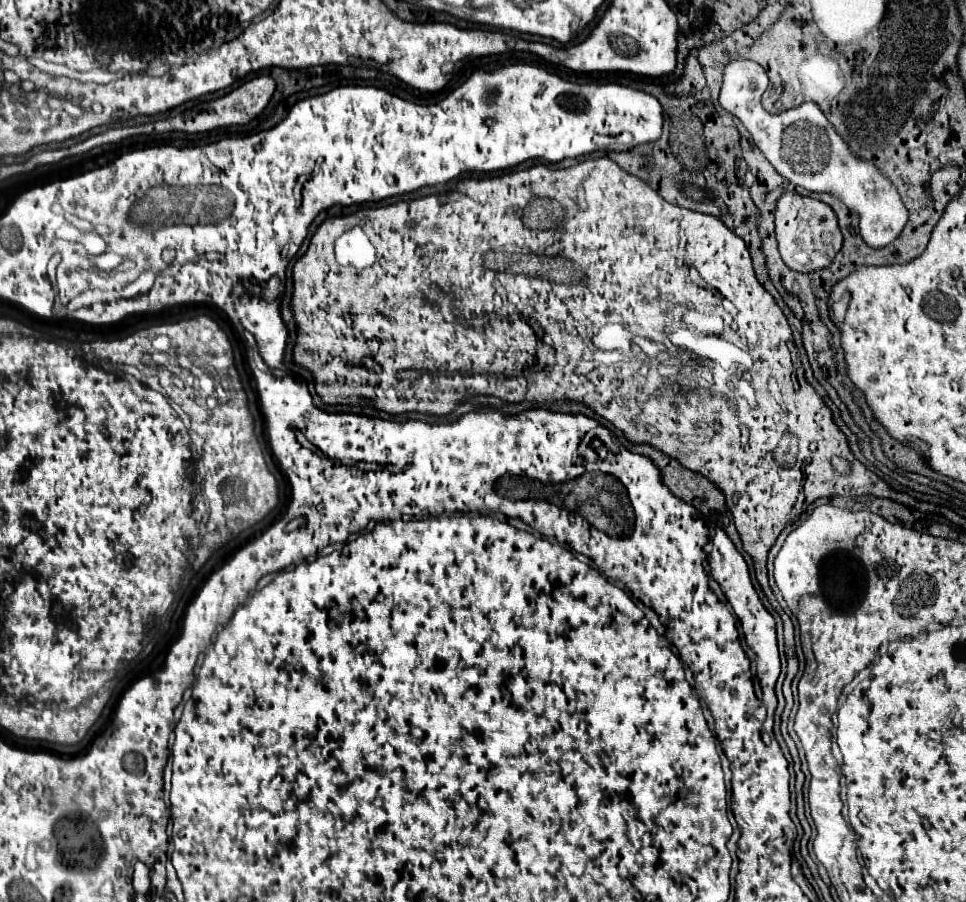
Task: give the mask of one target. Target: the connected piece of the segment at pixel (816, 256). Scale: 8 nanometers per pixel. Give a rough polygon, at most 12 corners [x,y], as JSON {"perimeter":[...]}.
{"perimeter":[[783,194],[775,238],[795,272],[827,268],[841,248],[825,202]]}

